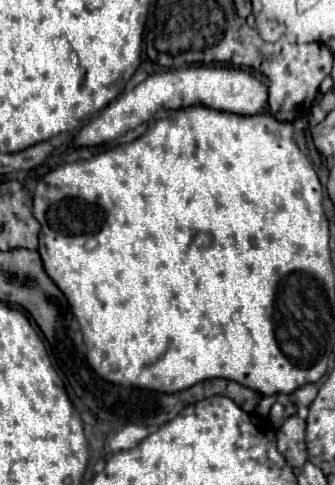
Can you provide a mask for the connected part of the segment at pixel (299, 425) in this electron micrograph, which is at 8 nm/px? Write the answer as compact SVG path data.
M290 416L278 430L278 450L284 454L290 466L302 468L306 462L306 442L304 442L306 422L298 416Z

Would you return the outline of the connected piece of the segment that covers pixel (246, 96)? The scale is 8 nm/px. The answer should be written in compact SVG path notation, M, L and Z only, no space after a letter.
M186 68L186 70L168 70L148 76L142 84L124 92L110 106L106 106L94 120L90 120L76 136L74 146L102 146L112 142L136 126L148 122L158 110L178 110L188 106L208 106L214 110L234 112L234 114L260 114L266 110L266 88L260 80L250 76L244 70L236 68Z

